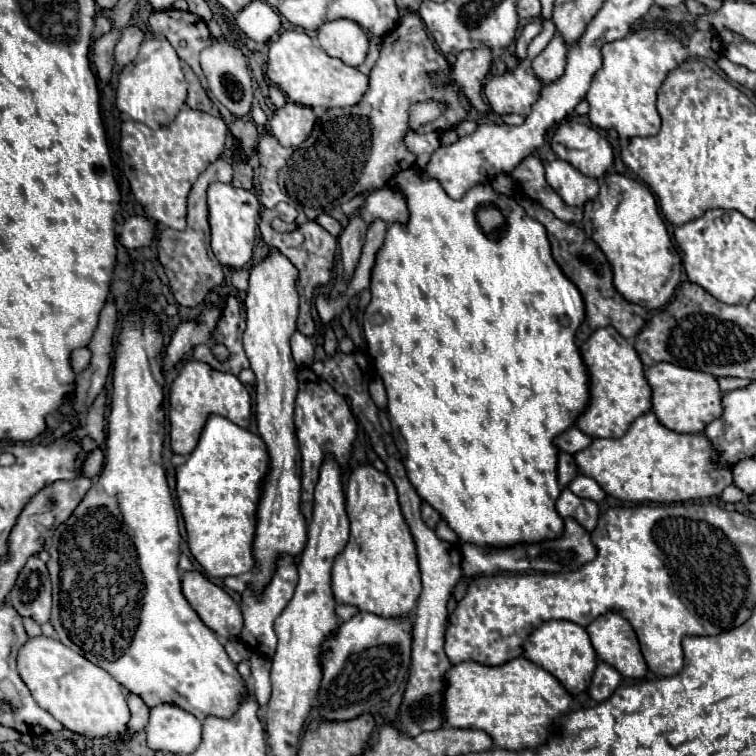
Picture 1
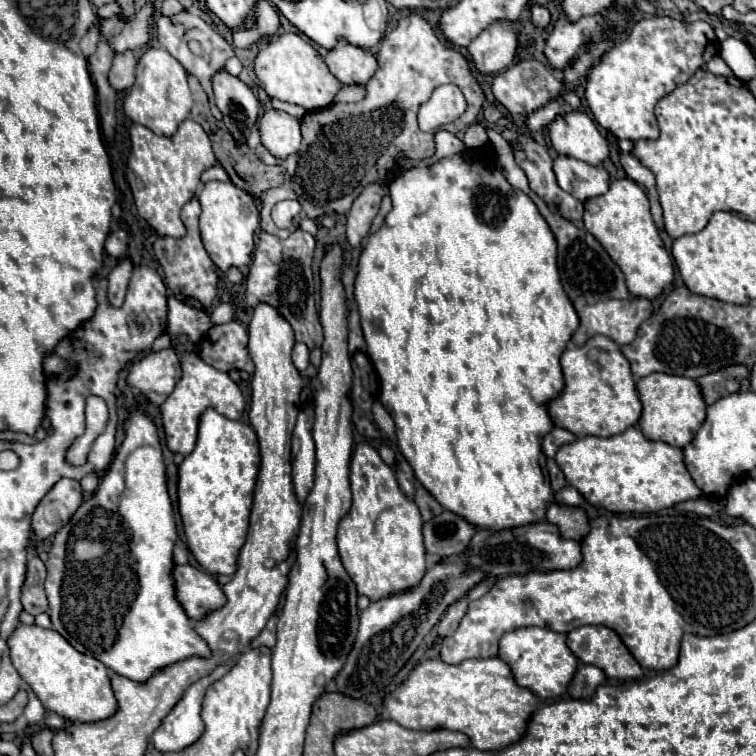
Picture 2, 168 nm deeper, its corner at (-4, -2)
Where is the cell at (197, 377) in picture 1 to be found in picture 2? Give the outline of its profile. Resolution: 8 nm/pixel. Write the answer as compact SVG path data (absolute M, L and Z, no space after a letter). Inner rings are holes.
M197 353L181 355L181 369L183 369L181 379L177 381L173 393L161 405L161 419L165 425L167 447L173 453L189 455L197 441L199 417L203 415L203 411L211 405L217 413L225 415L227 419L241 419L241 415L245 411L245 397L243 397L241 389L237 387L237 383L227 373L221 373L215 367L209 367L207 363L203 363L199 359Z

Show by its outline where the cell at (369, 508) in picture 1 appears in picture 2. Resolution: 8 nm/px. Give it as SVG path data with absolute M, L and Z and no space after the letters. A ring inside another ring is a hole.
M359 443L353 453L351 491L353 507L339 523L337 545L341 563L353 579L357 593L379 601L417 587L427 571L421 513L417 505L401 493L393 471L367 443Z

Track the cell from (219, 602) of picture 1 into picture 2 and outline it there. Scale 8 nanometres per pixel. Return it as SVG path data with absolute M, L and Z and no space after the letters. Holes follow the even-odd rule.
M175 565L173 579L177 599L193 621L201 621L209 611L223 607L225 595L217 581L205 571L191 565Z

